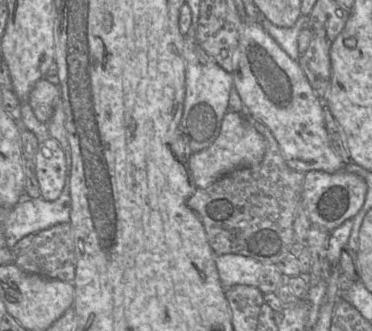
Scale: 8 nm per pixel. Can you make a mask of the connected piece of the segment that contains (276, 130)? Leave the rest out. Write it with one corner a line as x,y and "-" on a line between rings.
240,23
238,54
233,59
233,87
250,114
261,121
275,138
282,157
293,170
307,173
312,170
333,174
343,169
343,162
336,155
328,138
321,100
310,86
296,60
280,47
259,23

